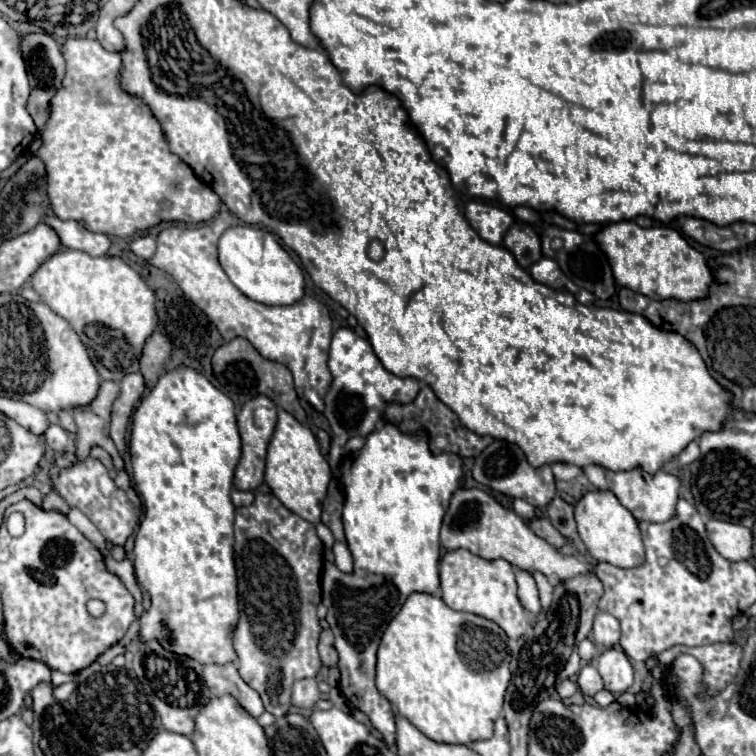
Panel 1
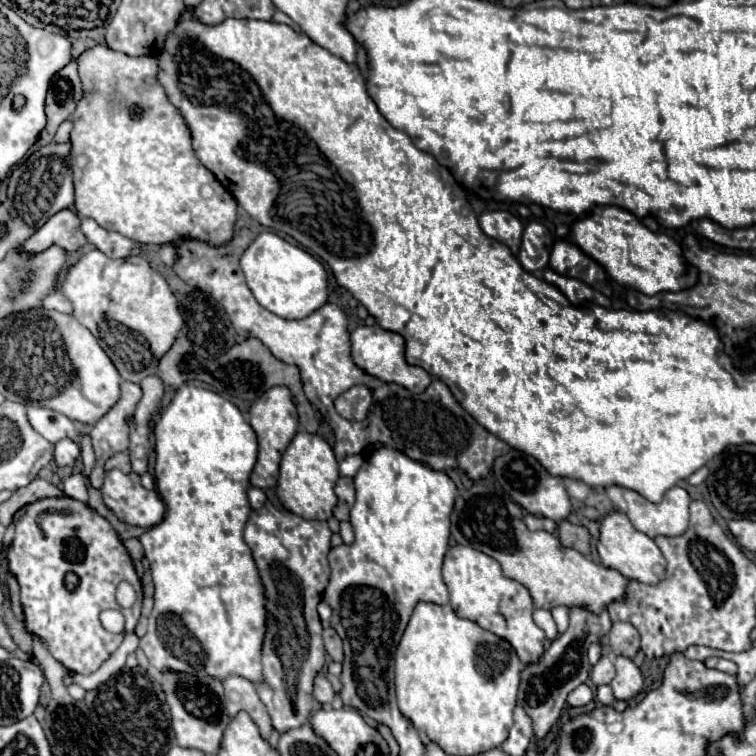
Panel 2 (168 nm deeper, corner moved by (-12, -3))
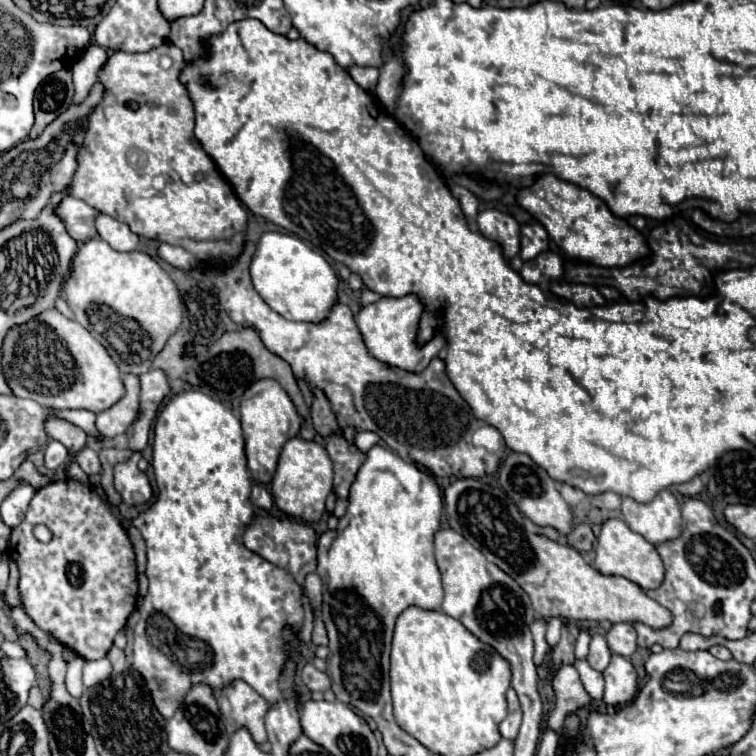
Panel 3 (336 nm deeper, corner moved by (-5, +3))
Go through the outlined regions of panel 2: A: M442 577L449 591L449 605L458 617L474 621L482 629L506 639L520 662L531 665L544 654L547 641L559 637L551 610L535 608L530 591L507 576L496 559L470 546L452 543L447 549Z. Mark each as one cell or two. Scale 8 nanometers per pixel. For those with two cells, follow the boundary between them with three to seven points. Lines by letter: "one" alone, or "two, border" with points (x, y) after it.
A: two, border (535, 608), (532, 613), (532, 619), (547, 640)

